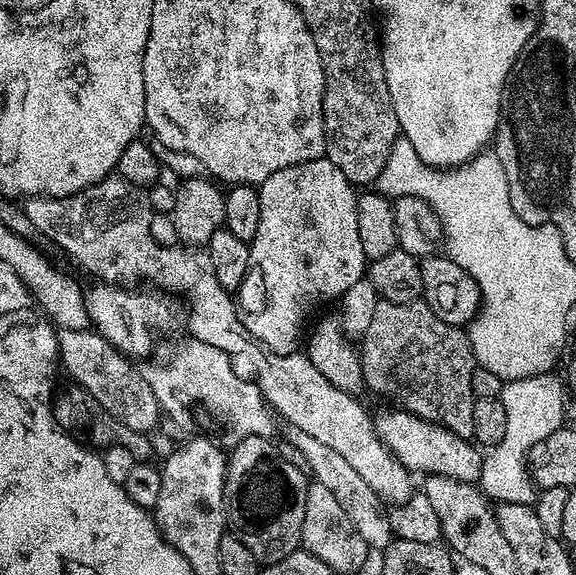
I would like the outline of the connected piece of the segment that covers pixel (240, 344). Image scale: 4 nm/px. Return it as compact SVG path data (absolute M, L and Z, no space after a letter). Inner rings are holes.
M111 176L100 179L80 192L69 194L67 198L30 196L25 202L27 220L44 237L51 238L64 253L70 254L72 261L79 262L88 273L95 274L98 277L95 279L106 284L149 284L171 295L186 290L187 296L190 297L190 338L200 340L204 344L212 344L212 348L220 348L220 352L228 356L236 376L255 382L258 391L262 393L262 399L268 403L271 411L276 412L279 419L282 417L284 421L291 422L290 426L293 429L307 433L312 439L320 440L326 447L333 448L366 481L368 488L376 492L378 498L390 504L401 504L410 497L411 471L401 466L392 451L378 439L378 433L372 425L372 414L354 399L353 393L333 386L305 353L273 354L265 346L255 342L242 327L242 318L238 314L231 291L220 288L220 280L216 280L209 253L205 249L191 248L185 244L165 246L154 237L152 223L155 212L151 209L149 196L143 187Z

